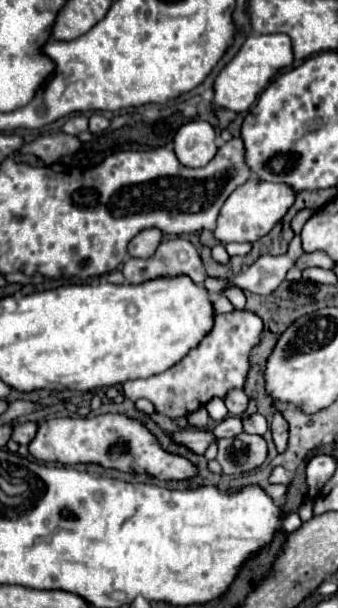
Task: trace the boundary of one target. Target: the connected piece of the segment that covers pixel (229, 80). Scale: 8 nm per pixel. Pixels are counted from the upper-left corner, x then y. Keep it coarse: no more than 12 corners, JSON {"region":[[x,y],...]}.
{"region":[[285,34],[247,36],[213,84],[213,104],[247,112],[291,66]]}

